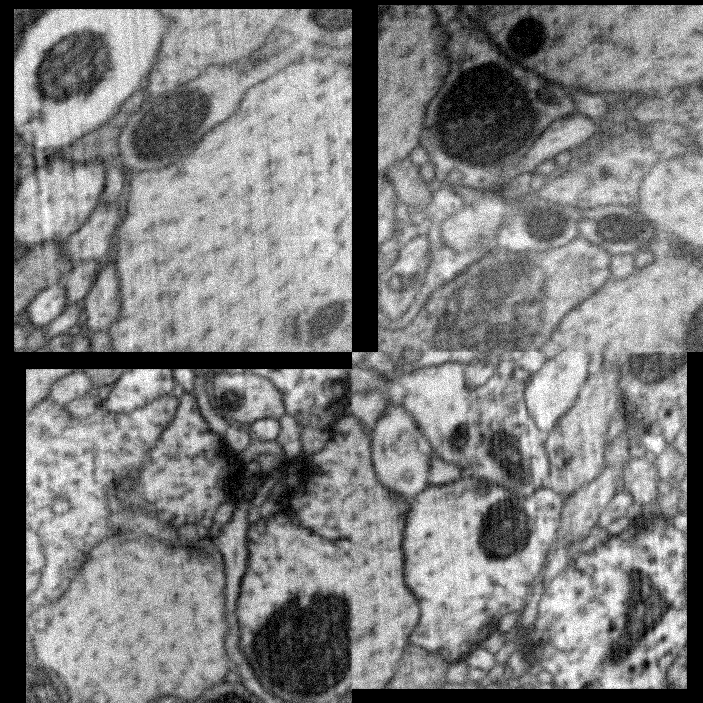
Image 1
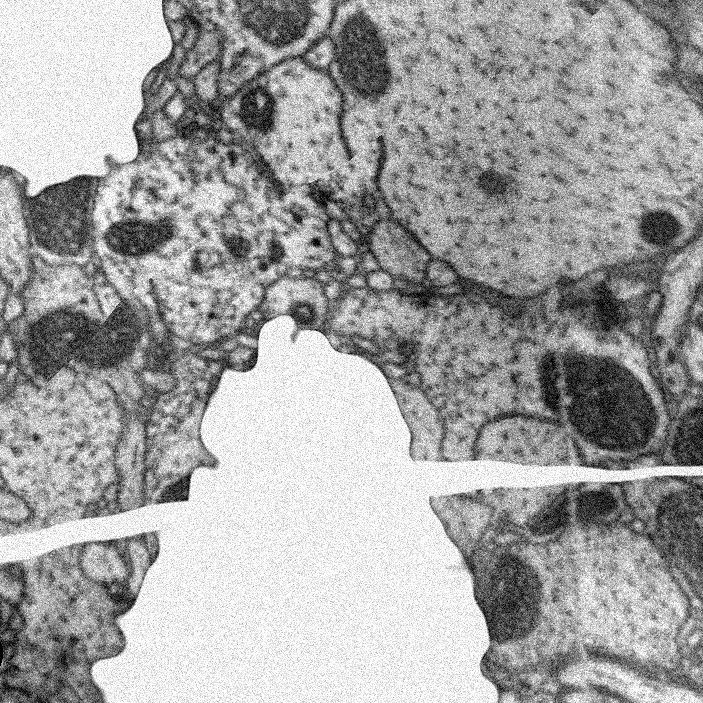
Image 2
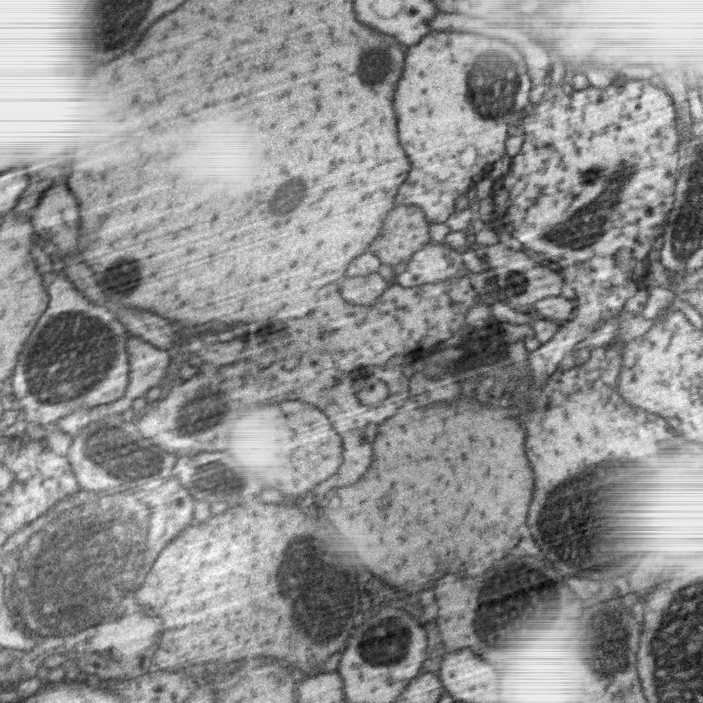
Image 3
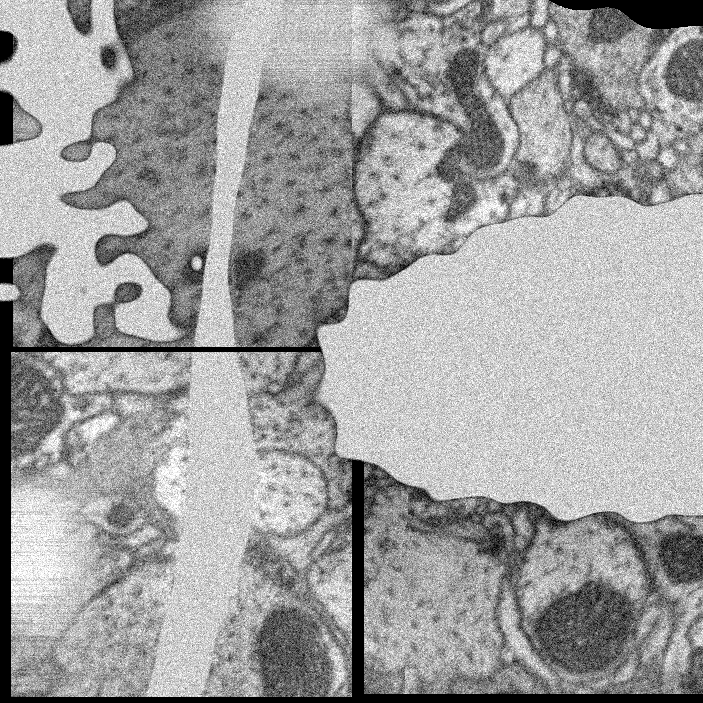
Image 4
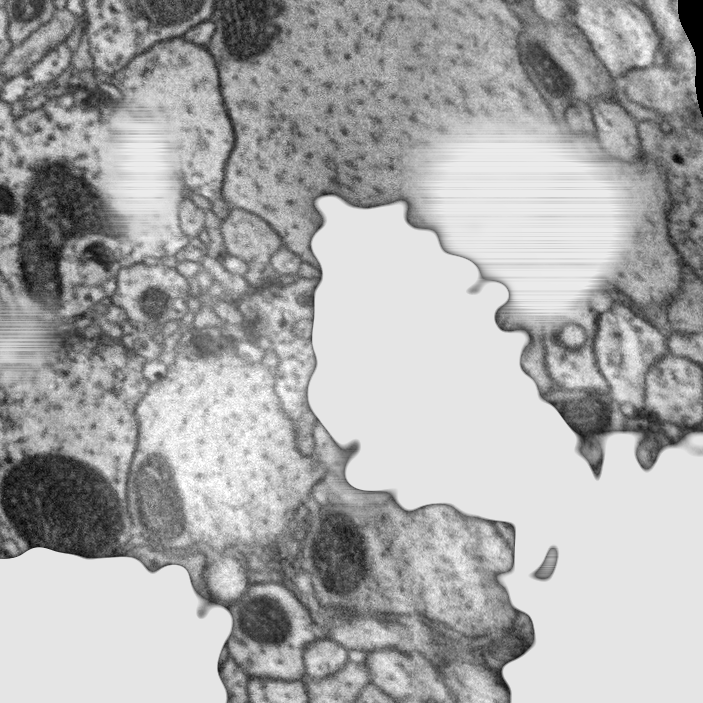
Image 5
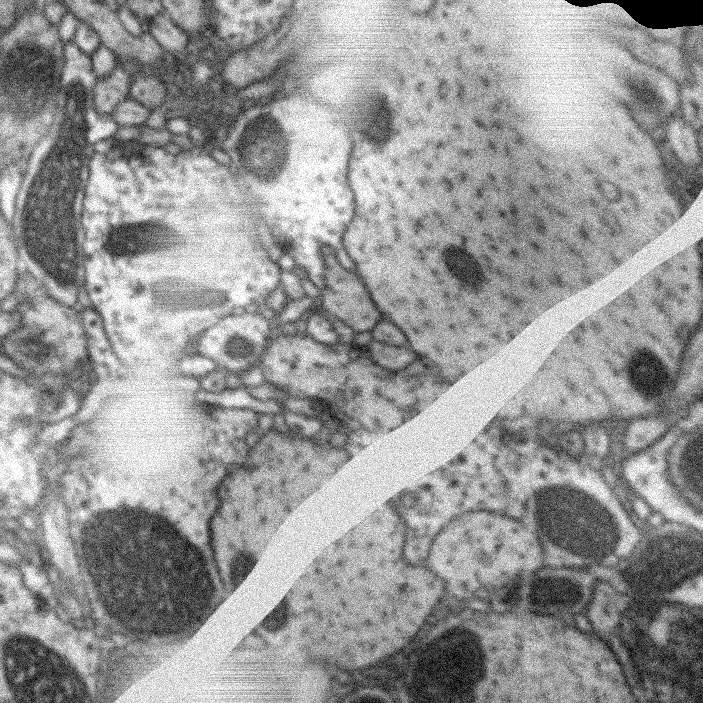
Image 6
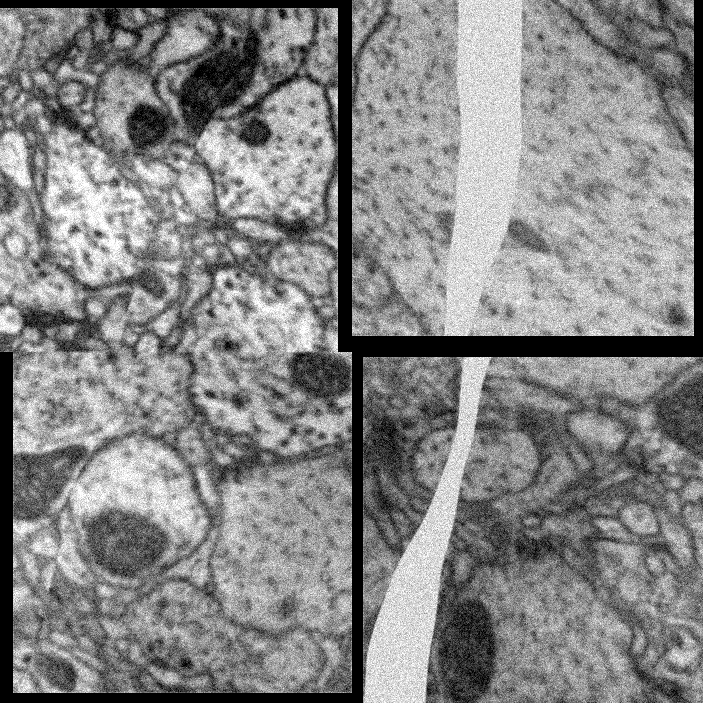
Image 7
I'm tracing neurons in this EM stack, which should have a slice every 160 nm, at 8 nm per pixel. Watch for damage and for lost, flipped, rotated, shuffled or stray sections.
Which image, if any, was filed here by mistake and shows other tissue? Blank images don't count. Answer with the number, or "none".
none

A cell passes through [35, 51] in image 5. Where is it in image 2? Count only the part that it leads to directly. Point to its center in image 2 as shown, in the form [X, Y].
[206, 50]

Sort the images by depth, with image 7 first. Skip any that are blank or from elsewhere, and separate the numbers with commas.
7, 4, 1, 3, 6, 2, 5

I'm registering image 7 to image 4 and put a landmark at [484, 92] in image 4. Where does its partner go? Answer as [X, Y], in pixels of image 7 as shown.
[201, 41]

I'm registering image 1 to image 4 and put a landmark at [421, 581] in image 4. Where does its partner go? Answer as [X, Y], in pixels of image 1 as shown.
[143, 608]

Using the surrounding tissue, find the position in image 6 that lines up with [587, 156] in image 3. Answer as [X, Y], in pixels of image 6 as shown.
[171, 222]

